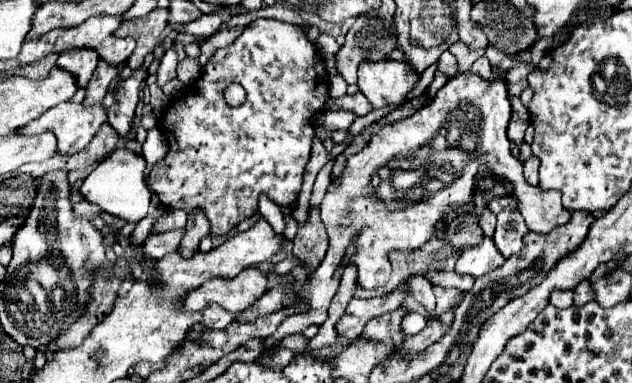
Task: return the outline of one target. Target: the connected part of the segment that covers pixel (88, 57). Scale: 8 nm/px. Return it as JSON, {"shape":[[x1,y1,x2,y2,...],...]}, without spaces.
{"shape":[[68,50,68,54,60,54,58,66,74,72,78,80,78,88,84,88,98,64,98,54,92,50]]}

